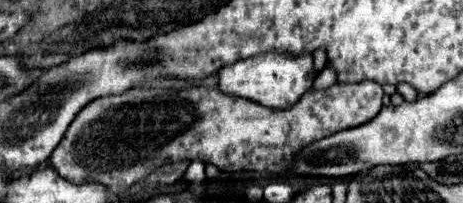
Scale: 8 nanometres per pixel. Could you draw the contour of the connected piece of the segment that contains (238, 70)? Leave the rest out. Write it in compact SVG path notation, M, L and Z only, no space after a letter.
M270 49L266 53L260 53L260 55L254 55L248 59L240 59L234 65L222 67L218 75L220 75L220 85L218 85L220 91L236 95L236 97L252 99L266 107L284 109L284 107L294 105L302 97L302 91L312 87L316 71L314 71L312 53L308 53L308 51L304 51L300 55L290 55L284 51Z

